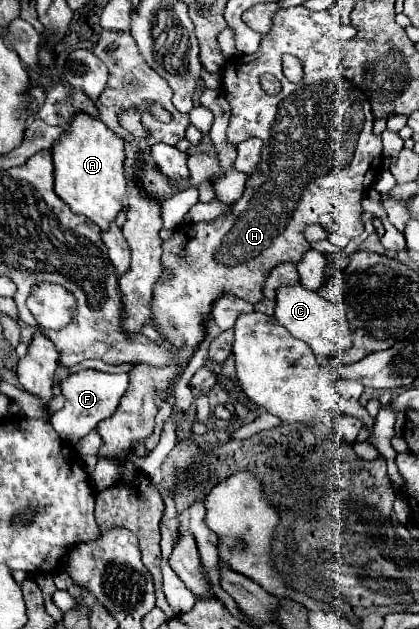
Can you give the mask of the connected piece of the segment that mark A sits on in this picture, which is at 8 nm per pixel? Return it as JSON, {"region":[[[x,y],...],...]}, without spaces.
{"region":[[[76,112],[68,120],[62,136],[54,142],[52,160],[56,194],[72,212],[90,218],[106,230],[122,210],[122,198],[128,192],[128,178],[124,174],[124,140],[98,118]]]}

